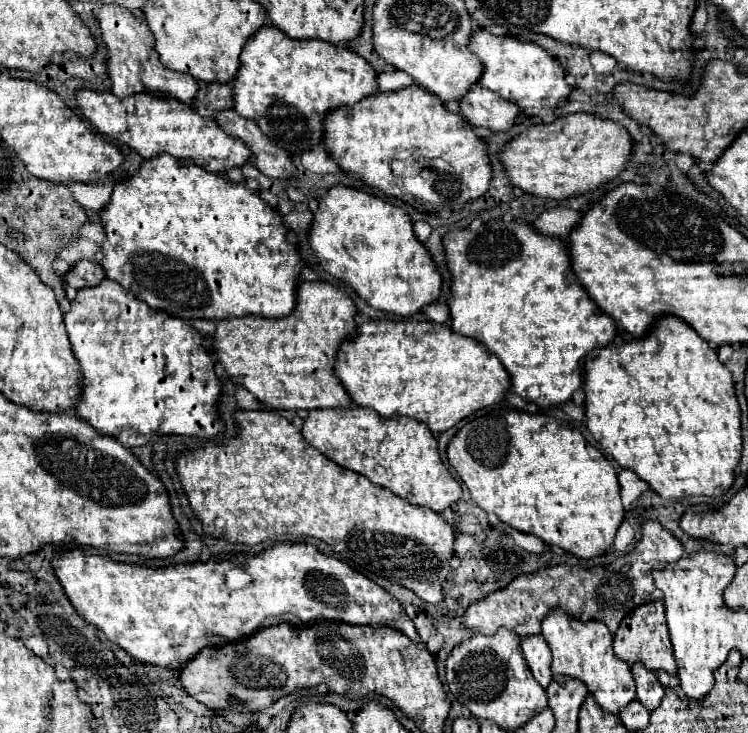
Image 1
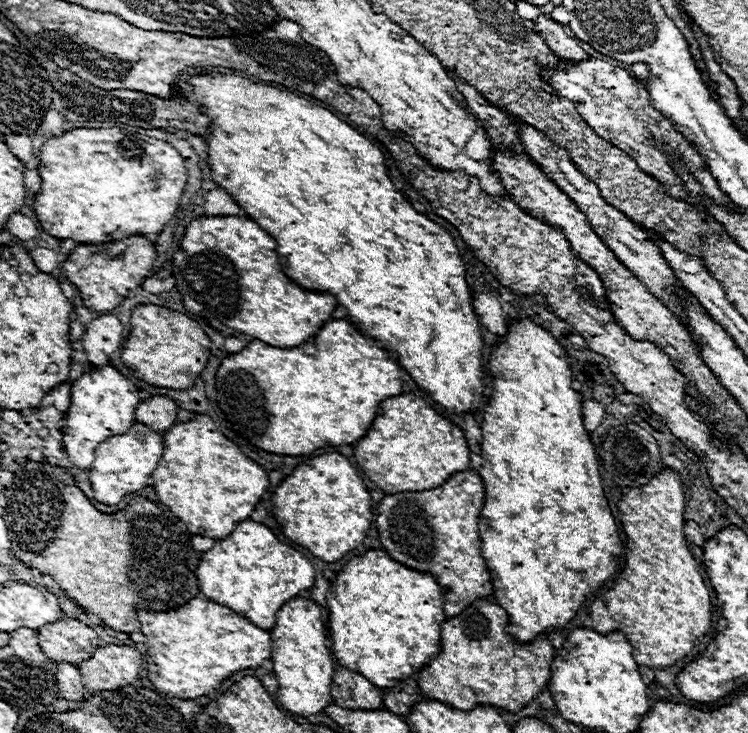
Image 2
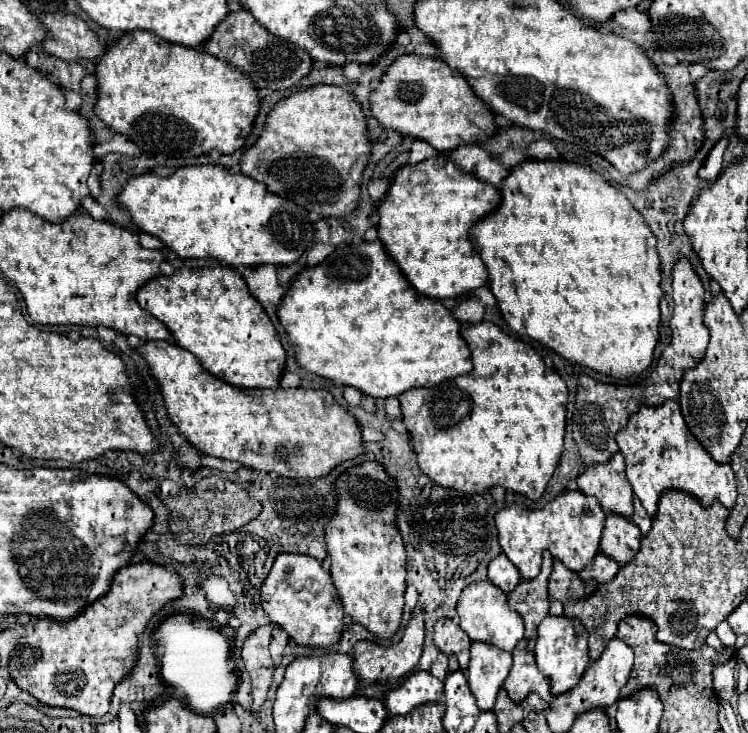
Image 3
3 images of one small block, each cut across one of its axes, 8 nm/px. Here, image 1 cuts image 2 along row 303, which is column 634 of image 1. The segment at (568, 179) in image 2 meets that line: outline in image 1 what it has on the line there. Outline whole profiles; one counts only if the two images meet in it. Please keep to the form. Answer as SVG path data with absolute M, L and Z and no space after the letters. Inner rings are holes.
M632 666L632 674L636 680L638 700L646 706L646 710L652 712L664 696L664 686L658 682L652 670L646 670L646 666Z

